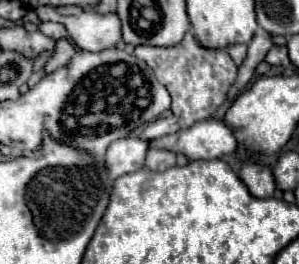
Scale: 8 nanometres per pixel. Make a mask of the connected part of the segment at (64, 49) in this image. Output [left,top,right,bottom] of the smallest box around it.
[44,39,76,75]

